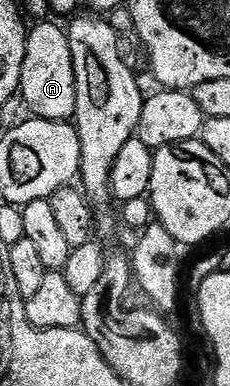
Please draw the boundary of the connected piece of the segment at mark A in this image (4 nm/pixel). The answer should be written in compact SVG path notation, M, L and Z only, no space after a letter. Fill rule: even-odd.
M41 22L28 31L23 56L21 89L19 98L33 109L39 118L52 122L69 122L75 112L75 68L71 60L71 44L68 33L53 22Z

